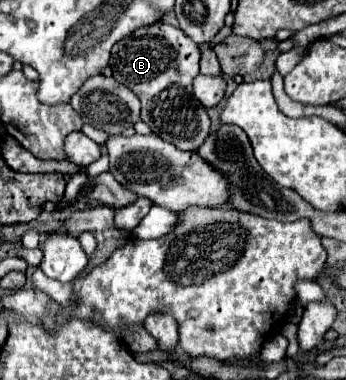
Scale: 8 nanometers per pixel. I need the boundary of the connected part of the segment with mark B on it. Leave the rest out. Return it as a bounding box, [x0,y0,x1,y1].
[110,22,210,150]

